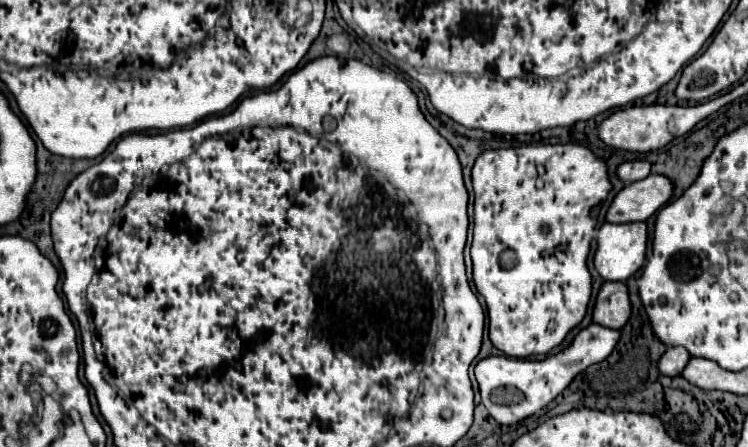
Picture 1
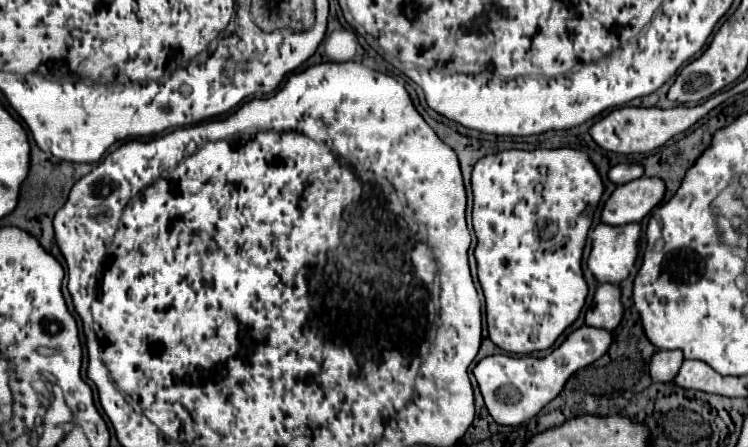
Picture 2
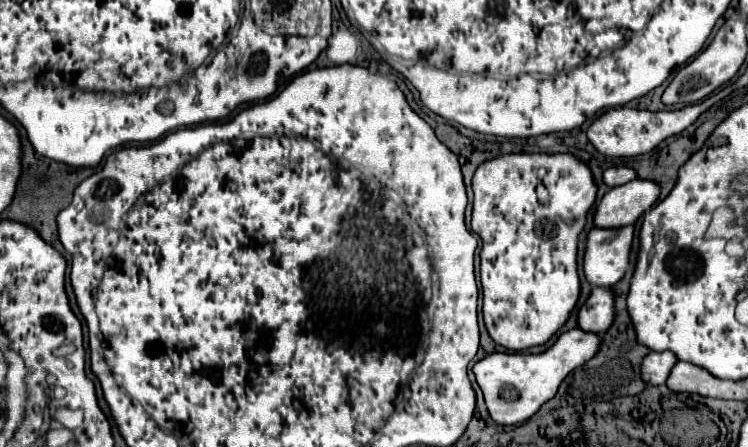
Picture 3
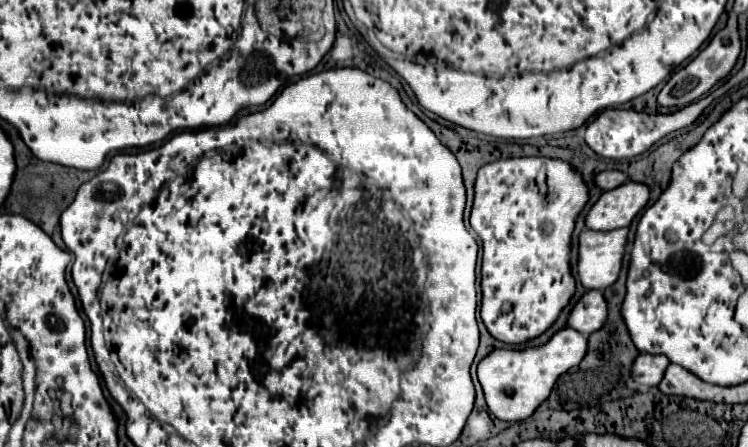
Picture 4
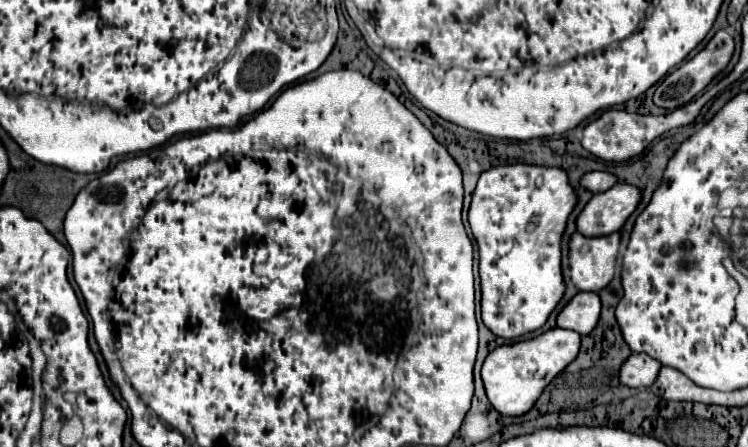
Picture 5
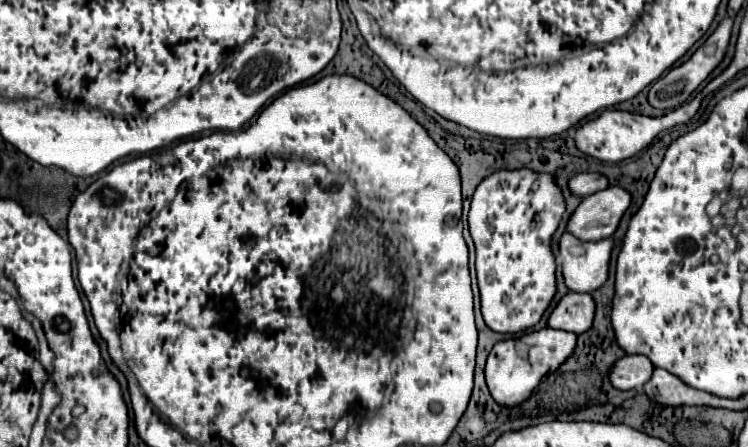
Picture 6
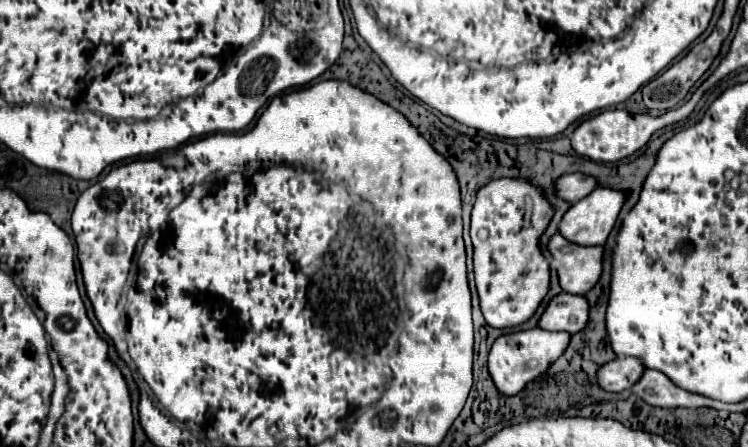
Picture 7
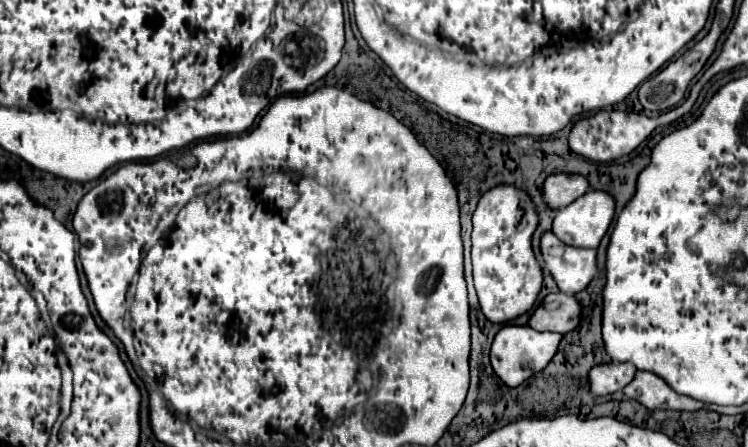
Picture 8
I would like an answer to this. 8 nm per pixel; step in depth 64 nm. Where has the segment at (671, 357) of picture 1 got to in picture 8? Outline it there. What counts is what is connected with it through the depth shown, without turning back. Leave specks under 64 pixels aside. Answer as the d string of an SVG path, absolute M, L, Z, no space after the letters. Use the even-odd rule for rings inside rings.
M610 362L610 364L600 364L592 368L590 374L590 386L592 394L614 394L628 386L628 382L634 380L636 376L636 366L632 362Z

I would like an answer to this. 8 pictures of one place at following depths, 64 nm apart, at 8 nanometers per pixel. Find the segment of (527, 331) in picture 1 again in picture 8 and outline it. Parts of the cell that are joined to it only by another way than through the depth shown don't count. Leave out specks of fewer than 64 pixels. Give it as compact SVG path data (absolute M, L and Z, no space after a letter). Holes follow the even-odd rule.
M500 184L480 196L472 222L474 286L482 314L494 324L508 324L534 306L544 282L542 266L532 250L532 234L540 222L534 202L524 190Z

